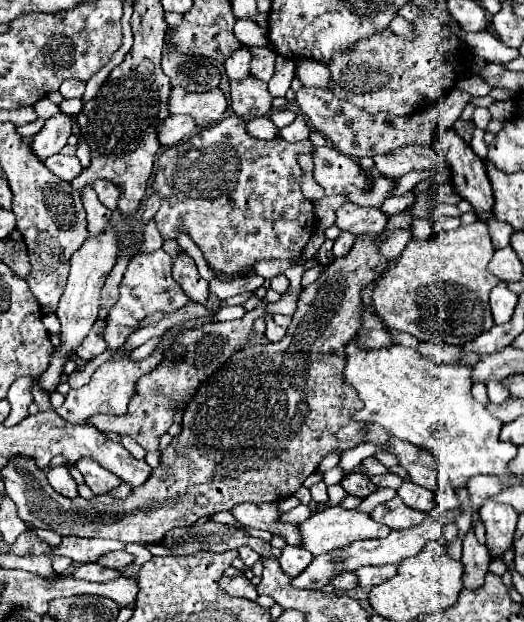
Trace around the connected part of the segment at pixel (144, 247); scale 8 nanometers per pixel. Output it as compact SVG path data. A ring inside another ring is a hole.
M150 220L150 224L146 226L144 230L144 236L142 236L142 242L140 242L140 252L142 254L152 254L156 250L162 248L162 238L158 236L158 228L154 228L154 222Z

